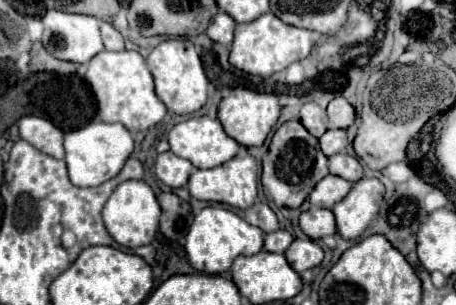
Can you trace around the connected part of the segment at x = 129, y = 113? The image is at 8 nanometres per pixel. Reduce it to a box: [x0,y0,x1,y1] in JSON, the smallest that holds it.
[85,50,167,134]

